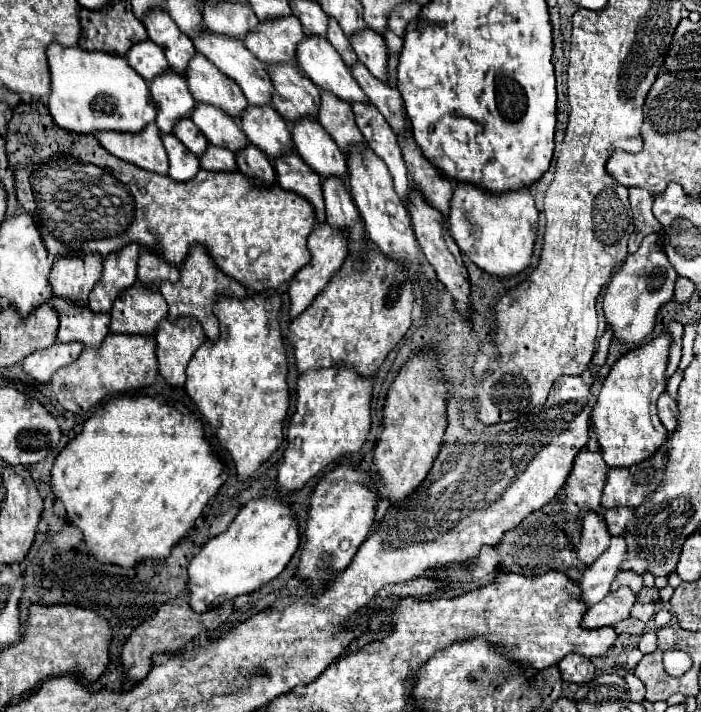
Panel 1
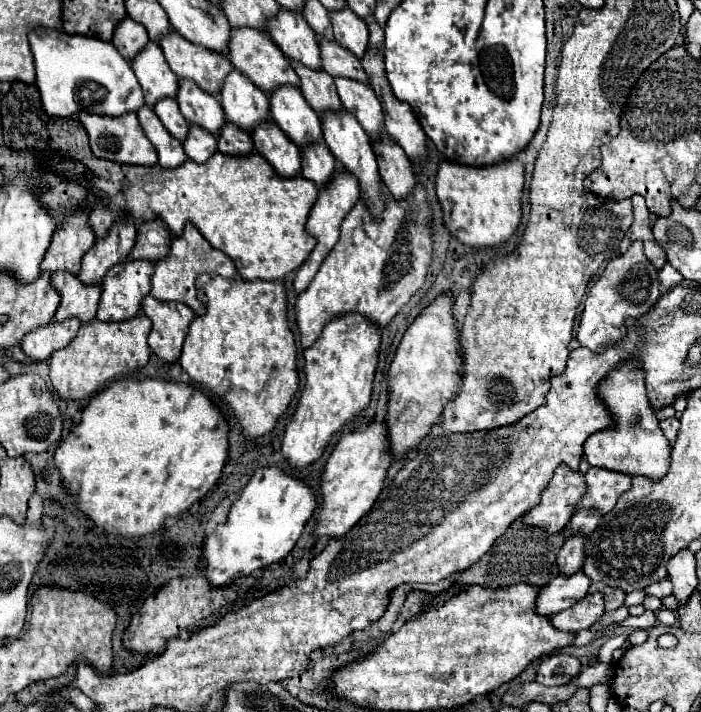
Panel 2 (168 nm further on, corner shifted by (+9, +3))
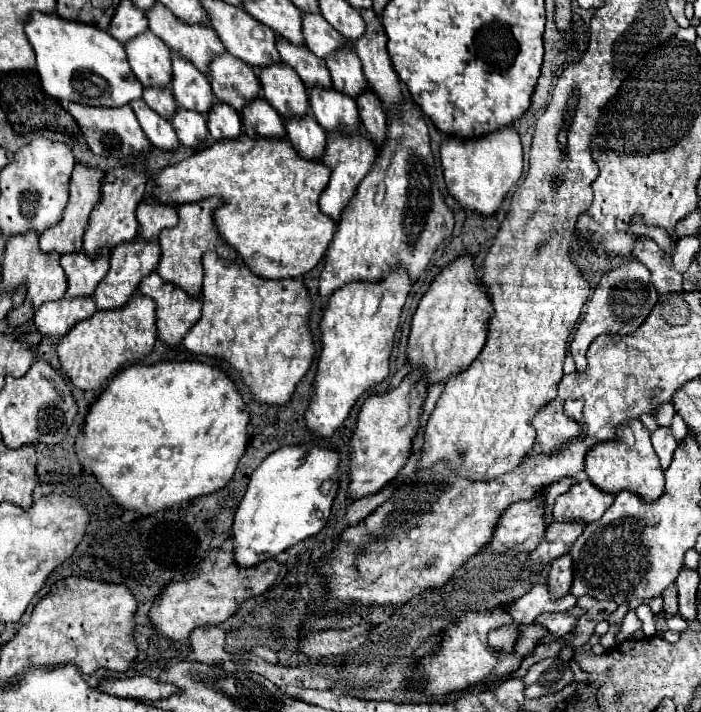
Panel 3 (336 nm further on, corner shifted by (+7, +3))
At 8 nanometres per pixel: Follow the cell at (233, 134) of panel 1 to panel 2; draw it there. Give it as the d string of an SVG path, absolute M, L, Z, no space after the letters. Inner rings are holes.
M180 79L176 101L188 123L196 123L214 135L218 135L220 127L226 123L220 101L214 95L202 91L192 79Z

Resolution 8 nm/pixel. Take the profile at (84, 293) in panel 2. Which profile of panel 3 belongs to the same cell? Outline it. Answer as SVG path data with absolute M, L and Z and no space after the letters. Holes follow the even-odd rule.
M84 251L78 255L64 255L60 259L62 269L66 271L68 277L68 299L76 297L92 297L98 283L106 277L108 271L108 253L102 251L98 259L86 259Z

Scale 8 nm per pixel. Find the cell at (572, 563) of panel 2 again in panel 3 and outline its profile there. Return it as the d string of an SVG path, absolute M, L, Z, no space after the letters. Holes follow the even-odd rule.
M562 555L552 561L550 573L548 573L548 589L554 595L554 599L566 595L572 587L572 559L570 555Z

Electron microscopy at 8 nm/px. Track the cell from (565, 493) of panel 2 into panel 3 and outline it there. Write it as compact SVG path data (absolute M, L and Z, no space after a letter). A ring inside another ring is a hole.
M546 495L518 501L500 517L486 551L534 551L546 533Z

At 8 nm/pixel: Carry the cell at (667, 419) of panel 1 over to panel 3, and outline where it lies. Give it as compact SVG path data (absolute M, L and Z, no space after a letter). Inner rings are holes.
M658 427L654 433L652 433L652 445L660 457L660 465L662 469L666 469L672 461L672 455L674 455L674 449L678 447L678 441L674 439L672 435L672 429L670 427Z

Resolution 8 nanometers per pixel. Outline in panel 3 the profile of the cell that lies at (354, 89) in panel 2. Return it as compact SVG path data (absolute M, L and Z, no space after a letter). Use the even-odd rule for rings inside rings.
M348 49L338 51L326 59L326 65L330 69L336 91L344 95L352 95L352 99L368 91L368 83L362 73L360 59L354 51L348 51Z

